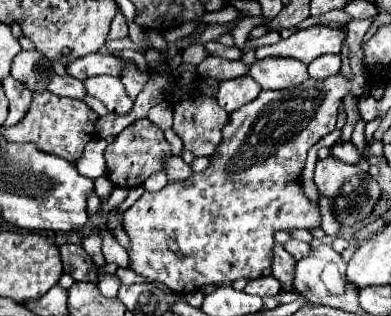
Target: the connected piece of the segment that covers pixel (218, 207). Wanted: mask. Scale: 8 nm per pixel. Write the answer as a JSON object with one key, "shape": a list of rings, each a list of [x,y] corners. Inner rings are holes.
{"shape":[[[366,19],[366,21],[350,21],[346,25],[346,31],[348,31],[348,45],[350,45],[350,59],[352,59],[352,79],[344,79],[342,73],[330,77],[330,79],[308,79],[306,83],[302,83],[300,87],[294,87],[294,89],[288,89],[288,91],[260,91],[260,95],[246,103],[244,107],[236,109],[230,113],[230,123],[226,123],[226,127],[222,129],[222,143],[218,143],[214,155],[210,155],[210,165],[200,171],[200,173],[192,173],[188,179],[182,179],[182,181],[168,181],[168,185],[156,193],[150,193],[150,191],[144,191],[144,195],[130,207],[124,211],[122,215],[122,227],[130,239],[130,249],[128,249],[128,259],[130,259],[130,269],[136,273],[136,275],[142,275],[146,277],[148,281],[160,281],[164,283],[168,289],[172,289],[174,293],[178,295],[186,295],[186,293],[192,293],[192,291],[198,291],[202,289],[204,285],[208,283],[232,283],[236,279],[258,279],[262,277],[264,269],[268,269],[272,265],[272,257],[274,257],[274,233],[276,231],[290,231],[290,229],[314,229],[314,227],[322,227],[322,215],[320,215],[320,207],[310,201],[300,185],[300,173],[304,169],[304,161],[306,161],[306,153],[308,149],[318,143],[324,135],[328,135],[330,131],[334,131],[336,127],[336,111],[338,111],[338,105],[342,103],[344,95],[348,91],[352,91],[356,97],[364,95],[366,87],[368,87],[368,73],[366,73],[366,67],[364,67],[364,57],[362,57],[362,37],[364,33],[368,31],[368,27],[372,25],[374,19]],[[174,239],[182,251],[182,255],[176,255],[168,249],[168,241]]]}

